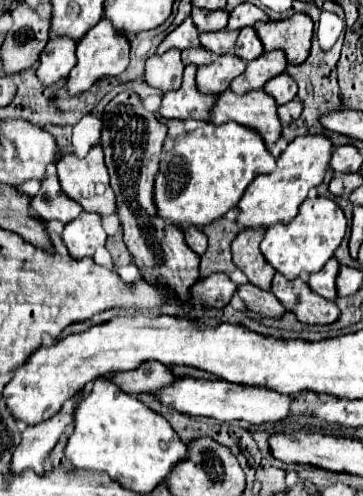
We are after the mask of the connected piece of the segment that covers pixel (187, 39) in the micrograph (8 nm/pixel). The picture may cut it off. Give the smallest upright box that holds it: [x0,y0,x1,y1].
[158,18,200,54]

